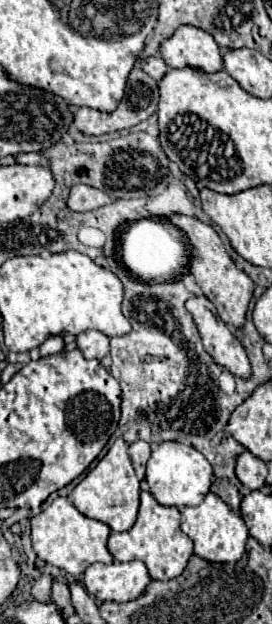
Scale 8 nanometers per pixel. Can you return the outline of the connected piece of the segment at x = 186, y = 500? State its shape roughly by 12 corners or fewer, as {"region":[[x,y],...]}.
{"region":[[160,443],[146,483],[160,505],[198,505],[212,465],[192,445]]}

